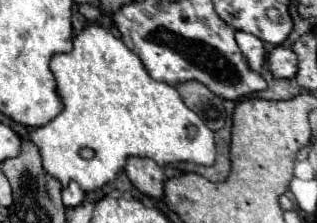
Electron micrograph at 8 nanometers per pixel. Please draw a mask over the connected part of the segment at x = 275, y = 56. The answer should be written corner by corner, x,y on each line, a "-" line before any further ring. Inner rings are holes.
277,45
271,53
269,53
269,69
273,71
275,77
283,77
283,79
291,79
297,73
297,55
283,45

